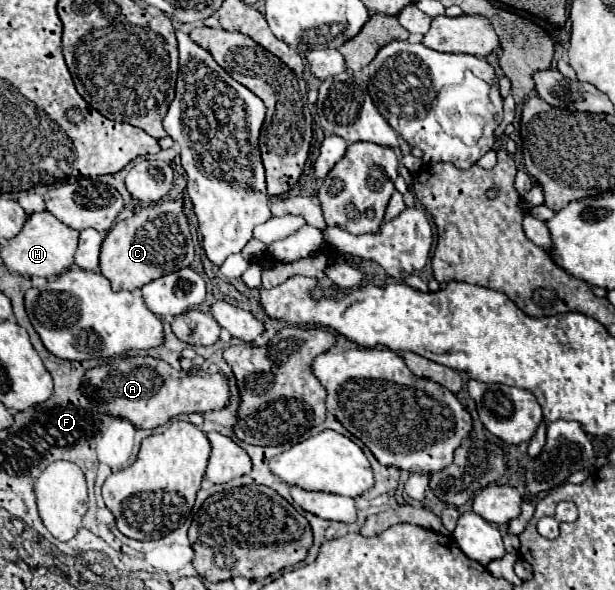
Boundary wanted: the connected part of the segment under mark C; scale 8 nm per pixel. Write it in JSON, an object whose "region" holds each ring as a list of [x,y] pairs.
{"region":[[[173,199],[173,201],[161,201],[157,205],[145,207],[137,211],[131,219],[119,221],[113,225],[113,229],[105,235],[103,245],[101,245],[101,255],[99,255],[99,267],[101,275],[111,281],[111,287],[115,291],[135,291],[167,273],[175,273],[183,267],[189,267],[193,263],[193,241],[189,233],[189,221],[183,209],[183,201]]]}

